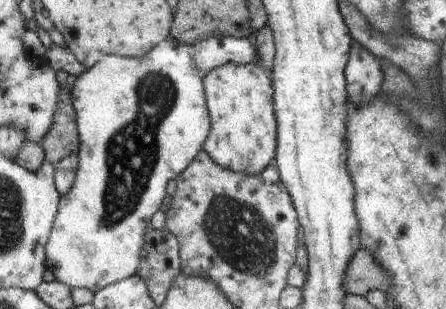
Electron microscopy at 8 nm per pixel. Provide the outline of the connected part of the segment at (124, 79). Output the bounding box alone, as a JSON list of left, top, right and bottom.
[48,36,258,293]

